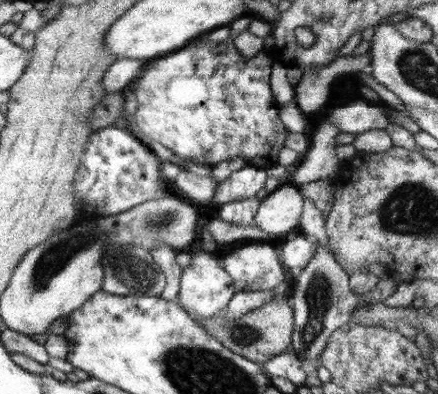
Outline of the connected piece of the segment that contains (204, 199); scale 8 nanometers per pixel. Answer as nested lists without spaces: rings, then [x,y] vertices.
[[[182,168],[182,172],[172,181],[173,190],[194,203],[207,204],[214,198],[217,180],[212,174],[199,176]]]

